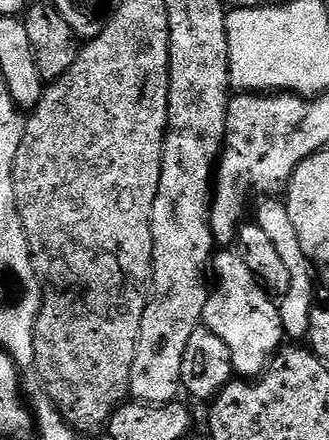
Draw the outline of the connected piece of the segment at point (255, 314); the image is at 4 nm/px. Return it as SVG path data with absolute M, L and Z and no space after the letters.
M222 249L213 256L212 290L206 298L202 323L228 345L234 370L242 377L261 375L284 343L278 303L248 269L245 254L238 249Z

